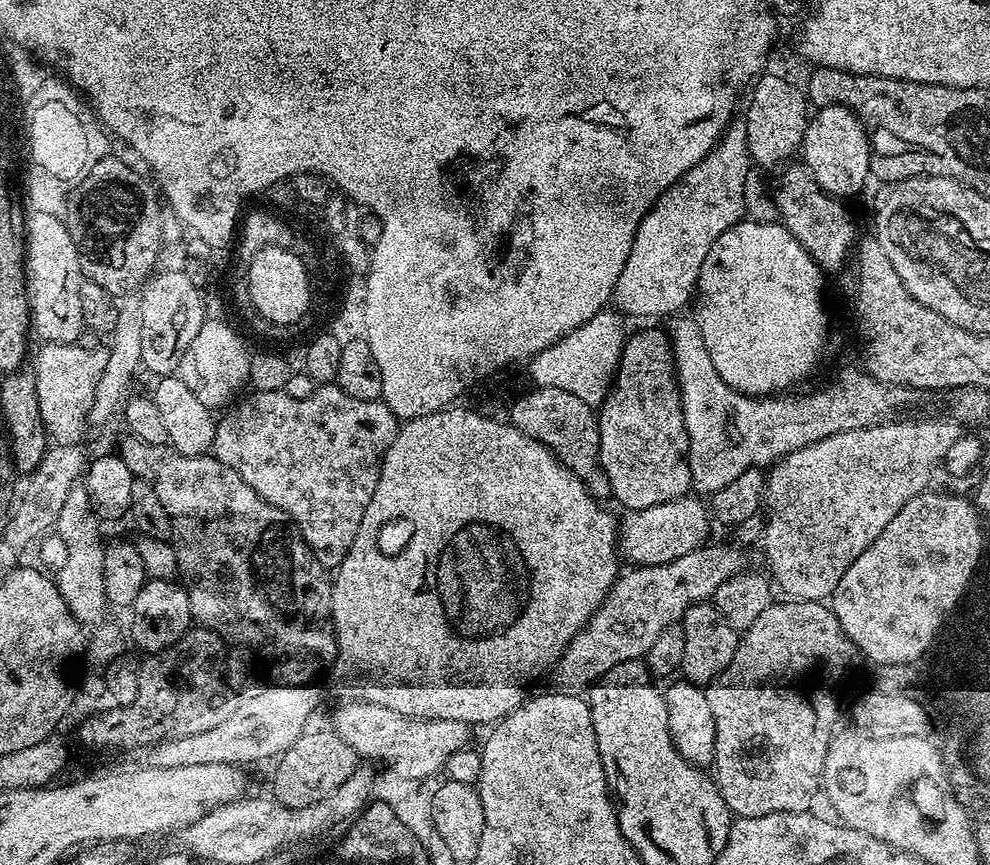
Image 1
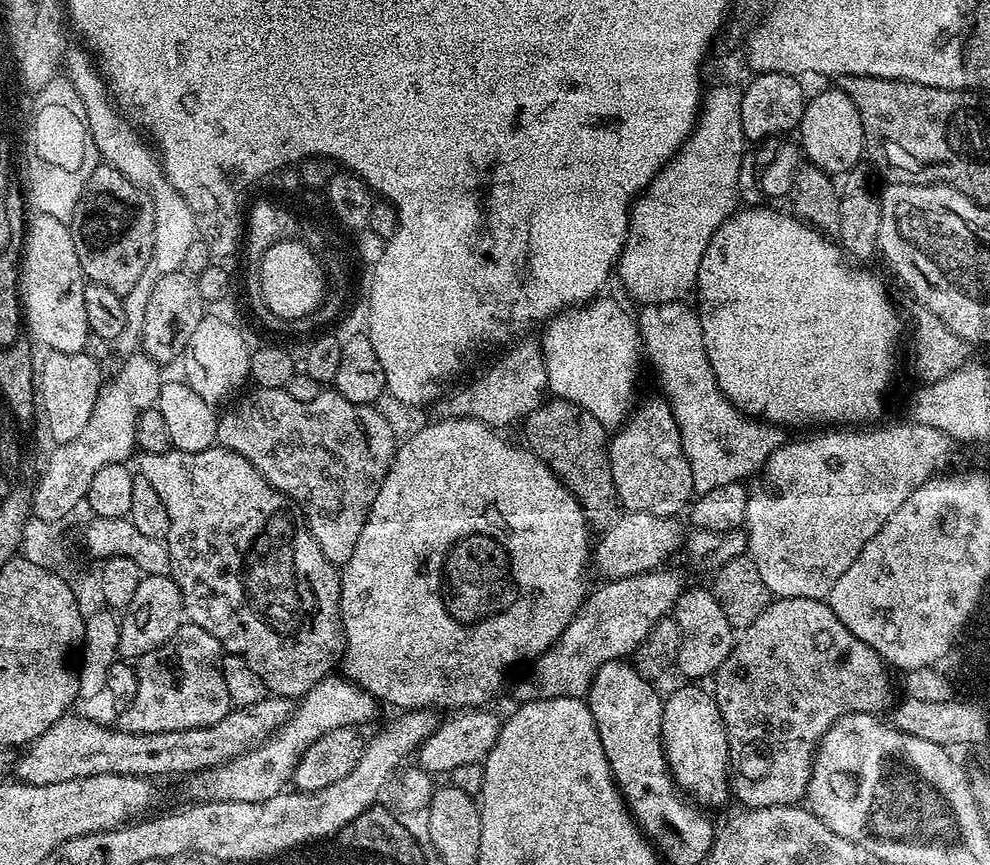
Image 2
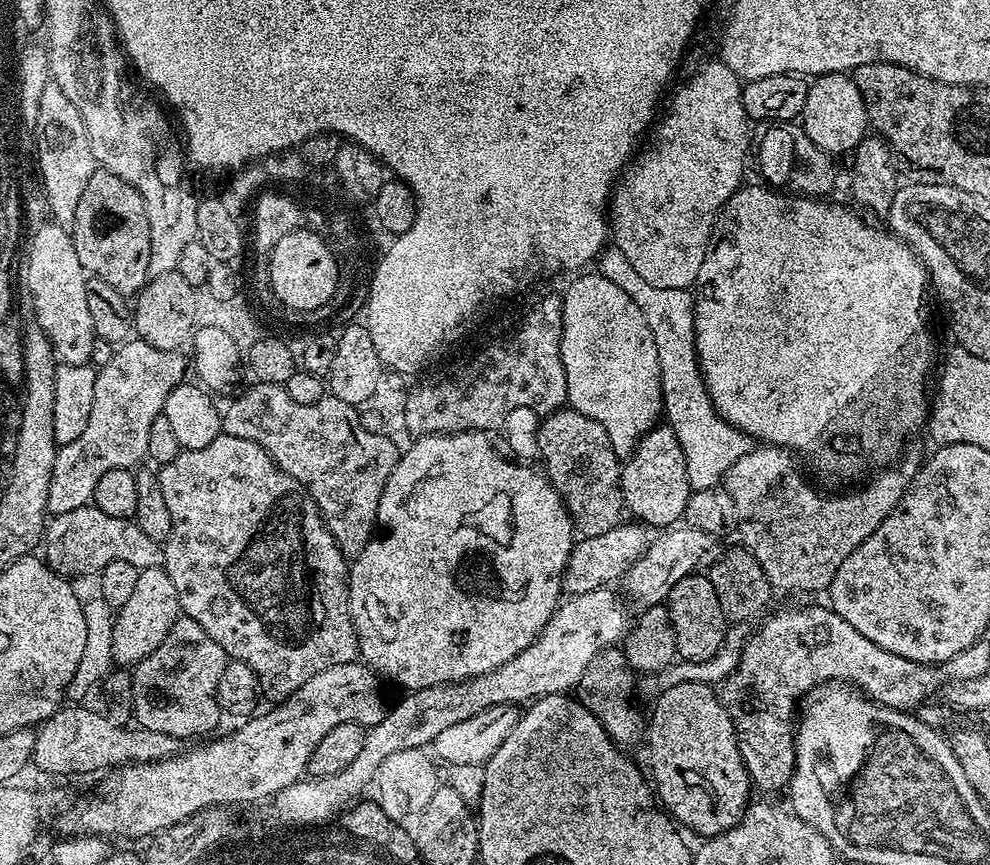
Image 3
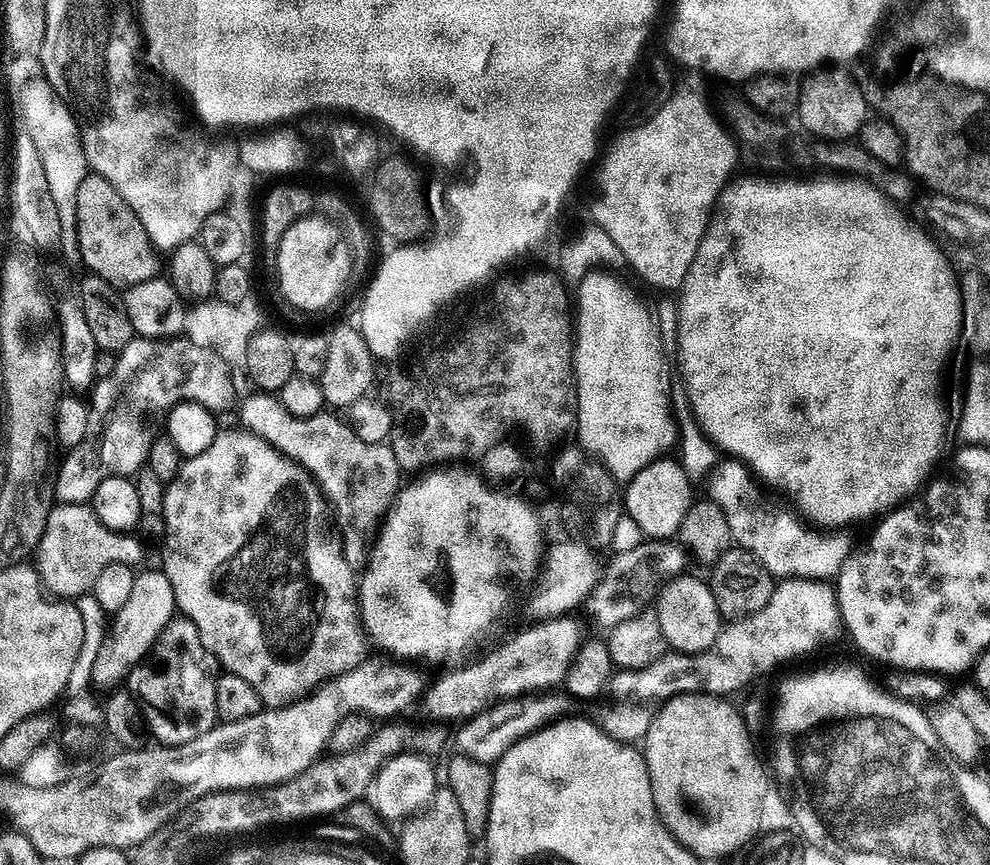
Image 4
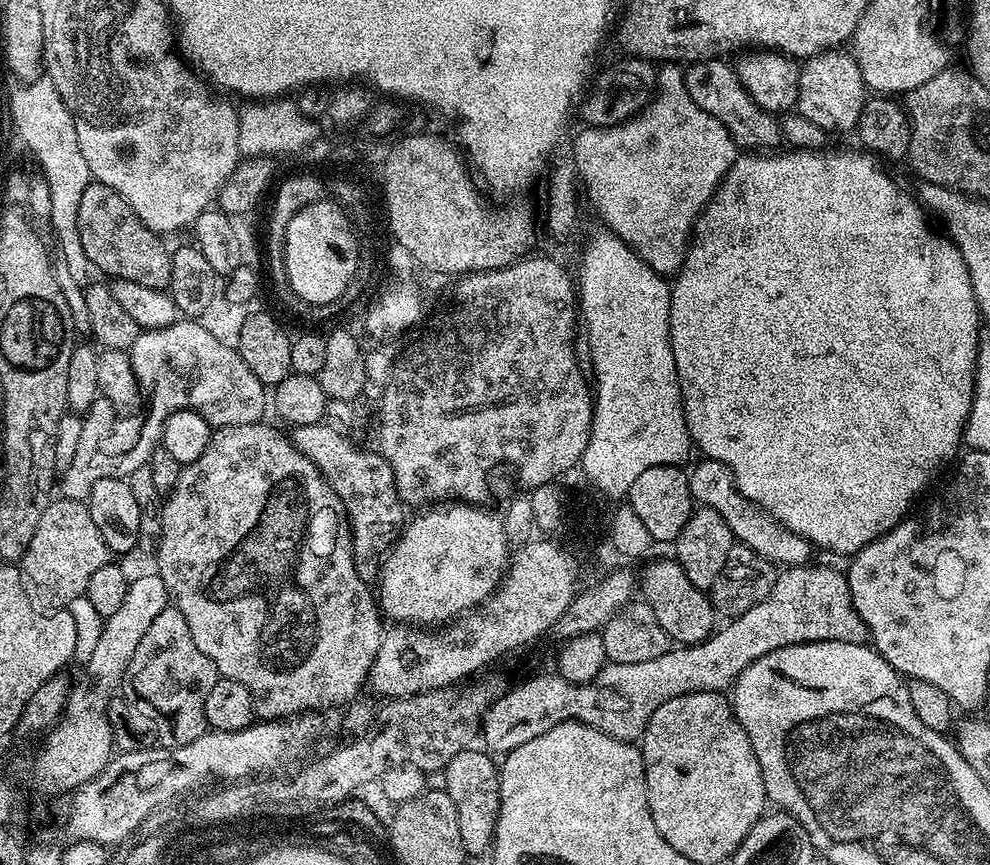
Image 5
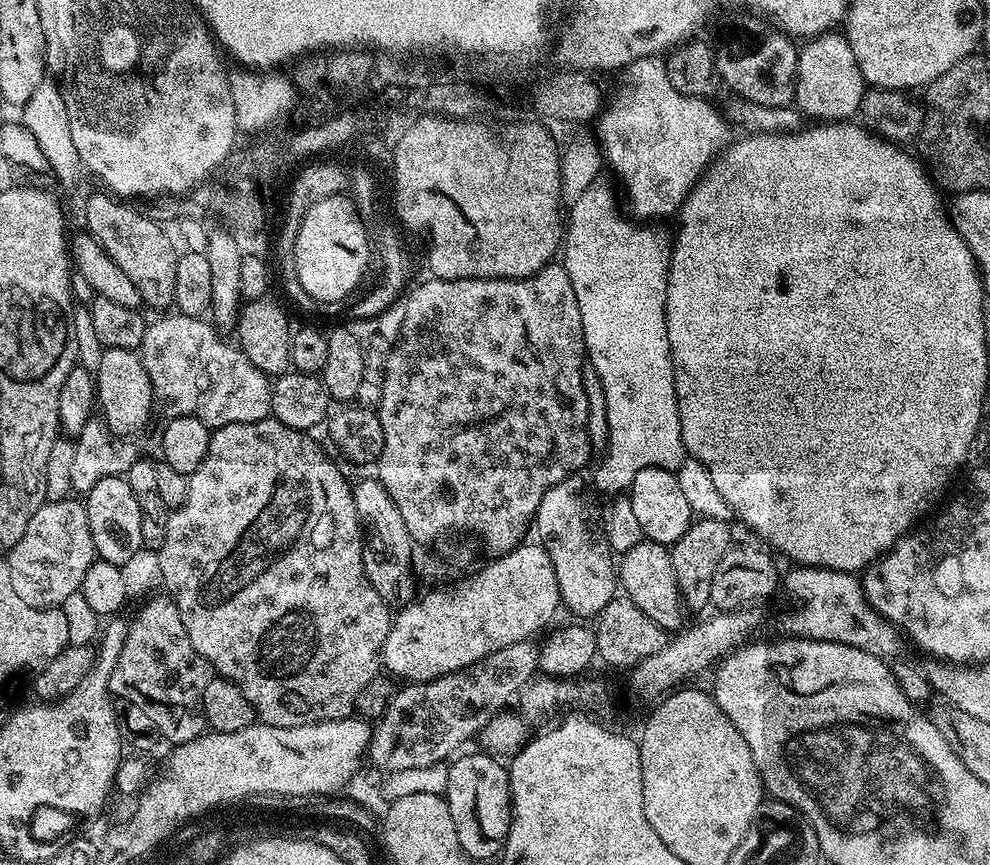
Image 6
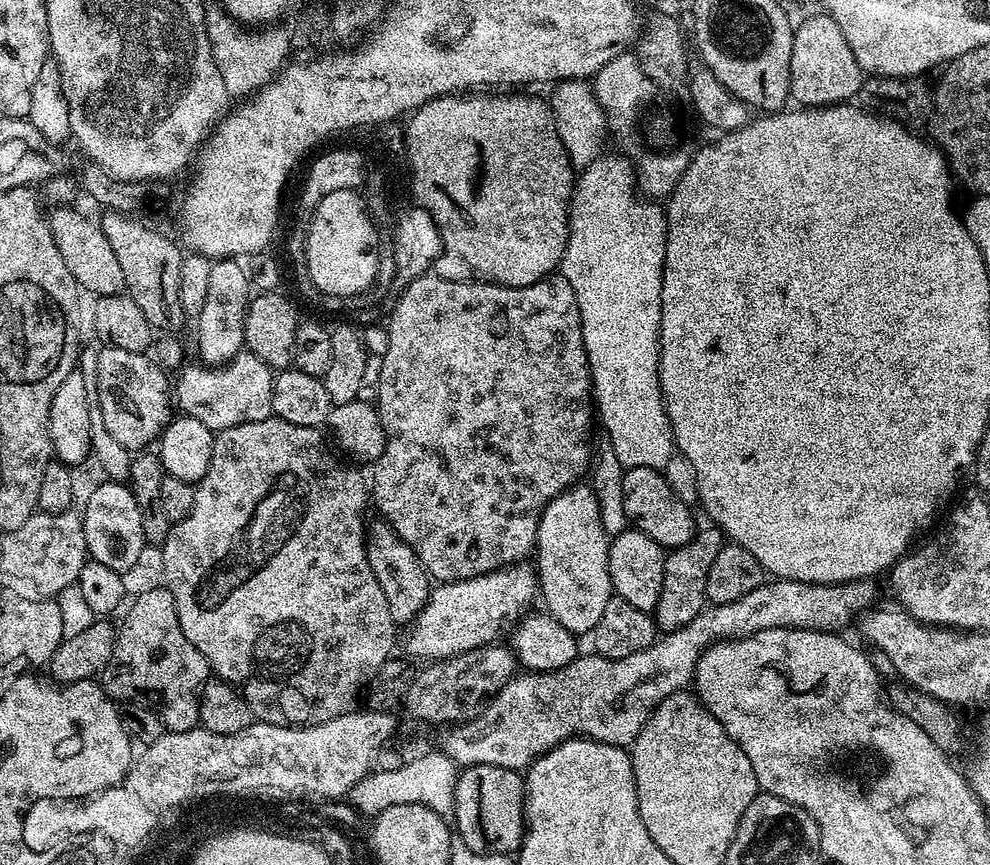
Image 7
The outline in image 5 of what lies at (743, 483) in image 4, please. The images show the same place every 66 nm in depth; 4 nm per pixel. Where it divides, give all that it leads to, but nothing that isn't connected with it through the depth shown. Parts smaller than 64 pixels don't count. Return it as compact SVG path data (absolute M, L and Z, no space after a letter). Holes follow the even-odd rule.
M700 458L700 461L688 472L688 485L692 499L697 505L718 510L718 514L726 518L726 526L730 526L733 537L743 547L754 550L765 560L771 560L773 565L807 564L813 559L813 545L788 528L783 528L773 516L769 516L757 504L744 497L736 488L732 472L725 464L717 460Z

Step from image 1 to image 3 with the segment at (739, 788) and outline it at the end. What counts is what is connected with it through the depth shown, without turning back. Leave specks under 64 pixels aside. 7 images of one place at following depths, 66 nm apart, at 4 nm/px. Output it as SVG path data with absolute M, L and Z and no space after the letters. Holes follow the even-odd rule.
M831 607L824 608L784 608L781 612L776 612L740 649L740 661L734 671L723 680L722 687L719 689L718 695L720 701L724 704L724 709L730 714L730 718L736 727L736 737L738 738L738 750L742 754L742 762L748 771L748 778L752 781L757 789L761 788L764 792L776 792L779 788L787 789L792 783L792 776L798 762L798 752L796 749L796 726L798 723L798 708L796 712L796 700L803 701L809 694L815 693L821 686L828 686L835 682L840 686L851 686L853 689L859 690L869 700L873 700L875 704L881 704L887 708L893 708L899 712L912 712L919 709L925 703L926 698L932 692L932 683L937 683L938 676L932 672L933 669L928 666L917 666L910 658L902 658L898 654L890 654L890 650L882 650L882 646L878 646L878 642L870 642L870 638L866 638L866 634L858 634L858 630L854 630L854 626L850 626L850 622L846 622L846 618L842 618L833 612Z

